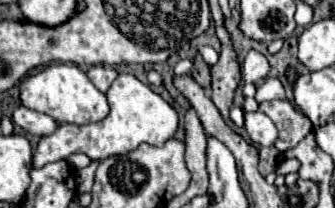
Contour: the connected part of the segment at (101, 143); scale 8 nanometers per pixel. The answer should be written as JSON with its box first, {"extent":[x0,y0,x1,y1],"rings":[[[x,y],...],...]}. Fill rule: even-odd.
{"extent":[34,72,178,168],"rings":[[[122,72],[112,82],[112,86],[106,92],[106,98],[108,98],[108,104],[110,104],[110,114],[104,120],[84,124],[84,126],[58,124],[58,128],[52,134],[42,136],[38,140],[38,146],[36,146],[34,166],[42,168],[50,162],[66,160],[70,154],[76,154],[76,152],[84,152],[92,160],[100,162],[108,156],[128,154],[144,142],[148,142],[152,146],[162,146],[178,130],[176,110],[160,94],[152,92],[150,86],[142,84],[136,76],[132,76],[128,72]]]}

